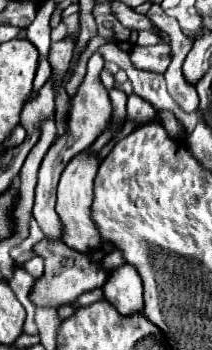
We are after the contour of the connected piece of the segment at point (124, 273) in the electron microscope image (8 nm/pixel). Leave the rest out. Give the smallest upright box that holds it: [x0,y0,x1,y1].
[103,264,143,314]

